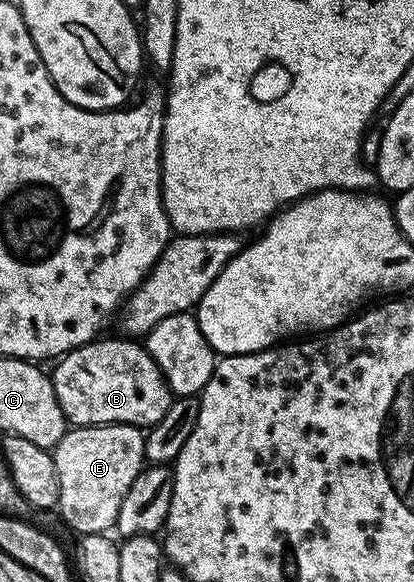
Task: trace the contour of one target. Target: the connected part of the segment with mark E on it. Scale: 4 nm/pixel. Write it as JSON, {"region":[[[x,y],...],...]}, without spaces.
{"region":[[[83,425],[70,428],[63,435],[63,439],[59,439],[57,446],[51,450],[54,459],[54,469],[57,472],[58,479],[58,501],[56,503],[56,508],[59,510],[59,515],[70,530],[74,529],[77,535],[84,535],[86,533],[108,534],[110,530],[116,526],[119,507],[123,507],[123,499],[127,495],[127,491],[131,491],[131,483],[135,483],[135,479],[141,474],[141,470],[146,464],[145,439],[146,434],[135,425]]]}

